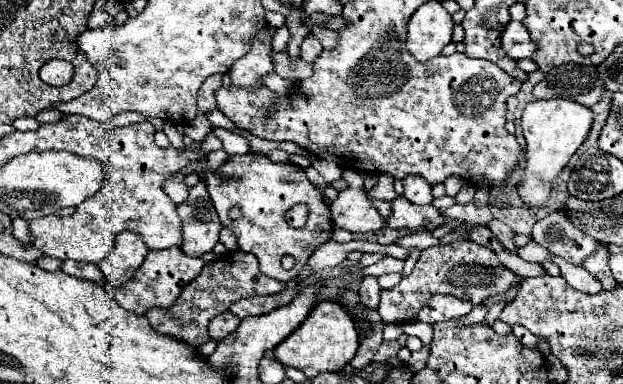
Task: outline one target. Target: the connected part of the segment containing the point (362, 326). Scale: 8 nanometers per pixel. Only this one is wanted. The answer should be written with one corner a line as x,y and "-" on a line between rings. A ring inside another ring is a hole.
342,290
342,298
338,300
338,304
342,308
346,308
346,312
352,316
358,336
360,336
360,346
358,346
358,354
352,358
352,366
354,368
364,368
372,362
376,350
382,344
382,330
384,330
384,322
378,314
378,310
372,310
368,306
362,304
360,294
356,290

